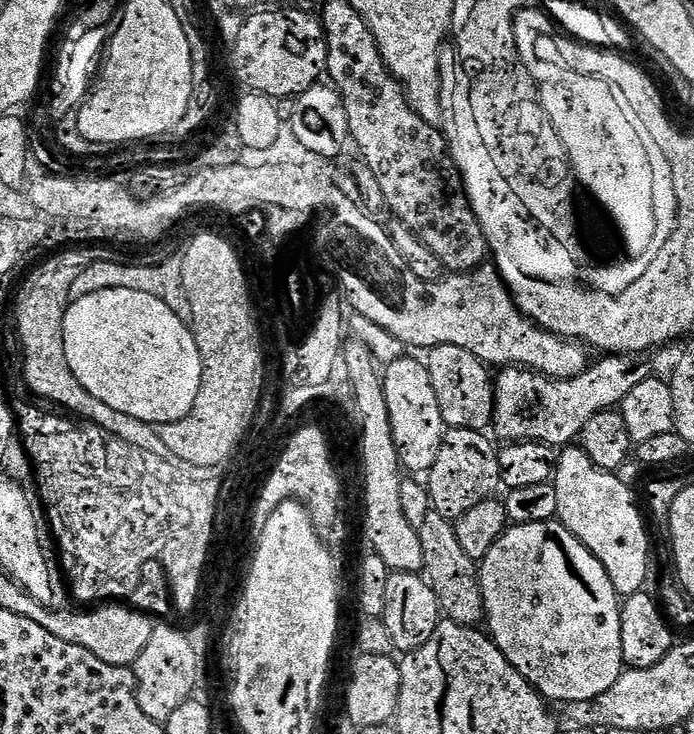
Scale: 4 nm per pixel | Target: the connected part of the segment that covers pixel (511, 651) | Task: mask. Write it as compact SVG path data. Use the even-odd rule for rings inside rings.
M559 520L509 527L494 542L478 571L487 635L545 701L560 700L561 705L586 702L606 694L618 682L626 668L622 654L622 598L614 590L610 574L602 570L602 562Z

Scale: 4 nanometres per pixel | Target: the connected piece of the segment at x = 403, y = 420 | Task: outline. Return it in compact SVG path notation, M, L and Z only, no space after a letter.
M403 358L387 365L382 372L386 406L389 407L390 426L397 446L400 463L409 473L426 474L438 458L438 450L444 441L446 425L438 406L438 394L434 394L434 382L430 382L427 363Z

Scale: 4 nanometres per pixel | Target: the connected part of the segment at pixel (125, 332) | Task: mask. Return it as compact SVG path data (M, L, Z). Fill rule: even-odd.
M100 290L97 293L87 294L84 298L78 298L77 301L69 303L68 307L64 309L64 349L66 350L66 362L70 366L74 378L78 378L78 382L87 392L94 394L94 398L98 398L98 402L111 406L113 410L118 410L118 414L138 418L138 422L146 422L157 426L177 424L190 414L190 410L200 393L204 367L202 366L202 358L198 354L198 346L194 342L192 329L184 325L184 320L177 312L170 310L166 303L162 302L161 298L156 298L153 294L143 293L140 290Z

